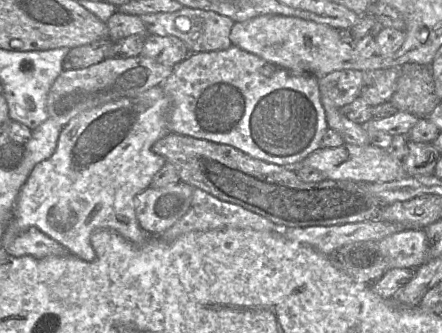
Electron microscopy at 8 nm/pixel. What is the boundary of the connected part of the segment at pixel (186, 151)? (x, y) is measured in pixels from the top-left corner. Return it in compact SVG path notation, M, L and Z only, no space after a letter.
M167 133L154 143L152 149L175 167L180 182L288 228L333 226L375 220L385 206L365 189L366 183L329 178L306 183L298 177L294 167L253 158L226 144Z

